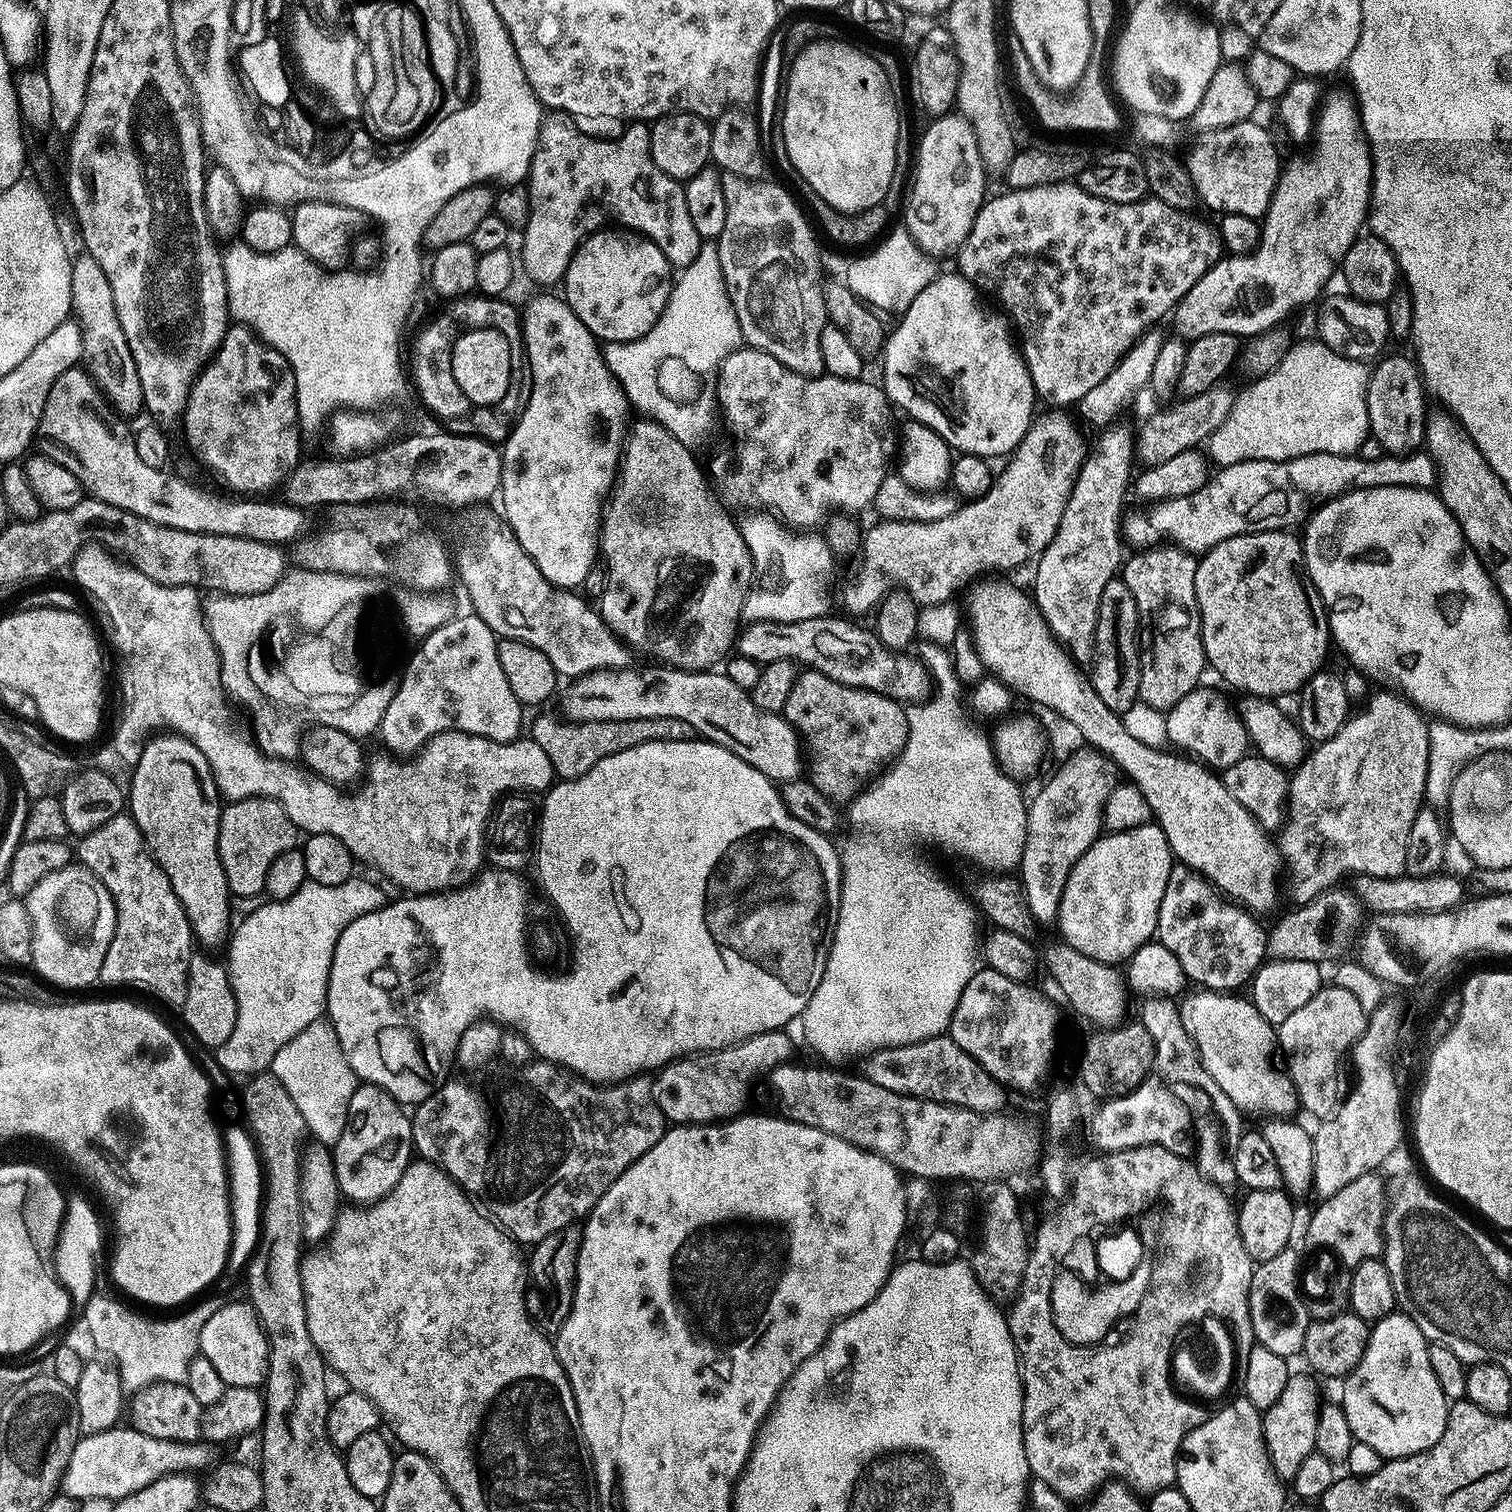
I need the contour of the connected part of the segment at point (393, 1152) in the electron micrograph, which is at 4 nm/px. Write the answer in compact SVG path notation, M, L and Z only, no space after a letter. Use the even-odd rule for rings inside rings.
M357 1083L348 1107L348 1125L344 1127L342 1138L331 1149L334 1170L338 1178L338 1186L345 1197L352 1202L371 1202L381 1200L387 1192L394 1190L407 1170L414 1156L412 1143L412 1118L406 1111L405 1105L377 1084Z

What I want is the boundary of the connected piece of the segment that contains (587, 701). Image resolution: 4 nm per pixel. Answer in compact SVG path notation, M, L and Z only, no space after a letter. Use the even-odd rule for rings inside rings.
M635 666L627 668L602 668L597 672L587 672L577 676L572 684L559 697L560 704L569 721L594 722L595 720L629 720L630 718L682 718L682 722L690 722L694 726L697 737L711 740L712 743L730 750L742 762L754 766L762 775L773 782L795 780L801 775L800 748L798 733L783 715L766 710L758 710L754 706L751 695L745 689L734 686L730 678L720 670L687 672L671 666L652 666L639 672Z

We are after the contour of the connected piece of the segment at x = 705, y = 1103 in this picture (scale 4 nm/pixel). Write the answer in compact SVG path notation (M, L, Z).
M784 1030L763 1032L717 1052L693 1054L665 1064L652 1080L652 1093L665 1121L673 1125L715 1124L741 1115L756 1076L767 1077L773 1068L793 1059L788 1034Z

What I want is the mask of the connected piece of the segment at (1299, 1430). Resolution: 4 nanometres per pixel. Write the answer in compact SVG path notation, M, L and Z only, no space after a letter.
M1289 1375L1286 1390L1282 1390L1278 1402L1267 1408L1262 1416L1266 1450L1277 1476L1284 1482L1290 1482L1294 1474L1298 1474L1298 1466L1302 1466L1302 1461L1316 1446L1314 1430L1318 1430L1322 1399L1320 1400L1320 1392L1316 1389L1317 1381L1311 1375L1308 1376Z

